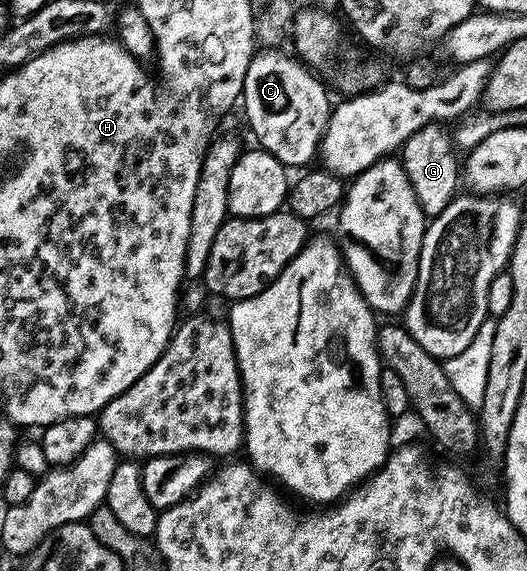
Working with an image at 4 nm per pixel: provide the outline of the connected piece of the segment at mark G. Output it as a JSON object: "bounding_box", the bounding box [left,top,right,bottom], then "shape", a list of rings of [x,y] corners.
{"bounding_box":[401,123,461,217],"shape":[[[437,123],[425,125],[413,133],[401,148],[401,162],[409,177],[409,185],[413,185],[413,193],[427,217],[434,217],[445,210],[461,187],[461,159],[458,159],[460,156],[452,136],[445,128]]]}

